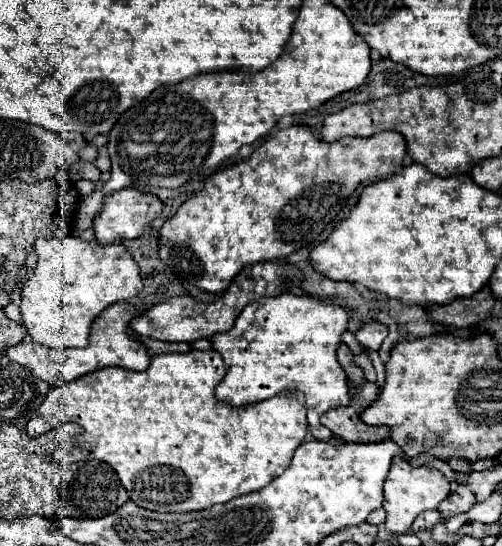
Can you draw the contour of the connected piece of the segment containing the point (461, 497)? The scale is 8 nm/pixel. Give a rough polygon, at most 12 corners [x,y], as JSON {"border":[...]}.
{"border":[[458,485],[438,511],[444,519],[470,511],[476,495],[468,485]]}

